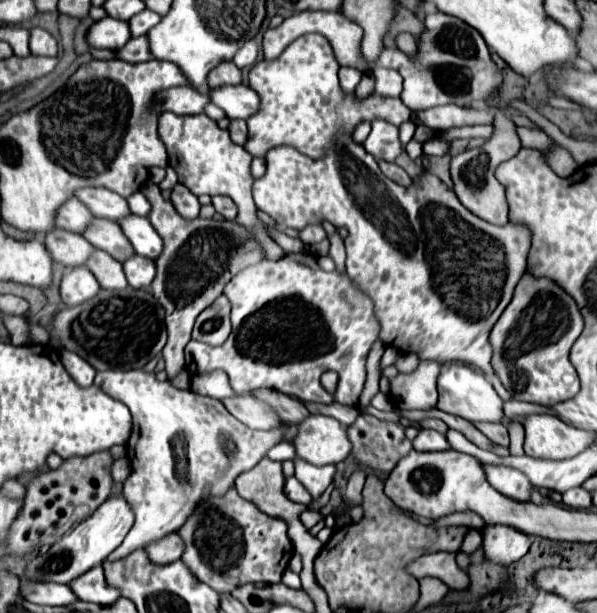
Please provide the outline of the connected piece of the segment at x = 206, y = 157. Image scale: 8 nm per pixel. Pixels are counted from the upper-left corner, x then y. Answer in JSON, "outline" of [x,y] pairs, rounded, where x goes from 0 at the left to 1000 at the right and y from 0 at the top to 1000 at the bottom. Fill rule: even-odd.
{"outline":[[[271,183],[265,192],[265,219],[278,238],[281,268],[298,281],[298,294],[312,307],[318,307],[322,316],[328,316],[328,320],[332,316],[385,320],[399,336],[395,362],[425,375],[425,388],[439,398],[446,418],[452,424],[466,424],[469,418],[476,418],[476,411],[466,405],[466,398],[459,398],[459,392],[452,392],[452,385],[446,378],[439,378],[442,372],[436,369],[436,362],[429,362],[429,333],[422,323],[425,287],[419,277],[422,254],[419,254],[419,248],[412,248],[409,238],[399,238],[385,228],[382,212],[365,209],[365,202],[358,196],[352,196],[345,186],[298,189],[291,183]]]}

